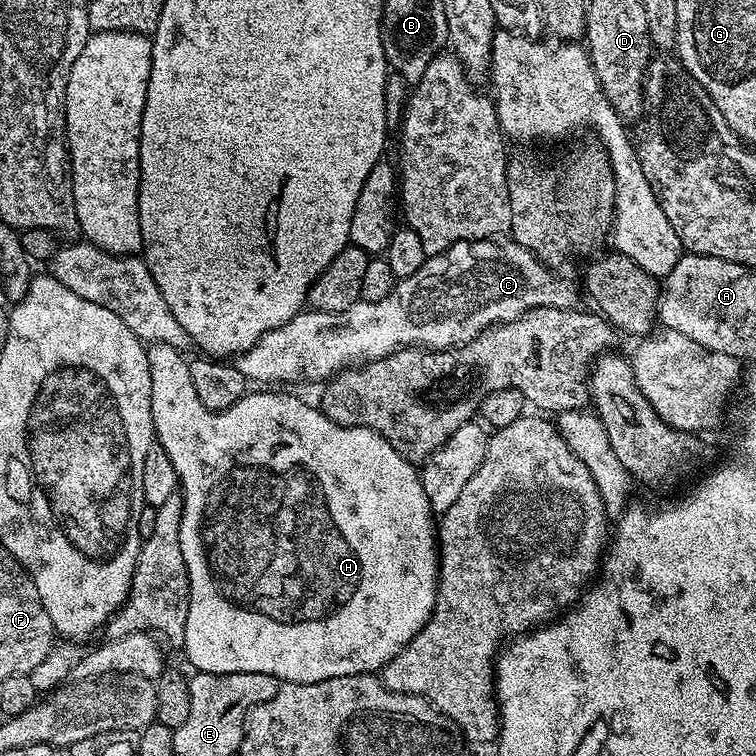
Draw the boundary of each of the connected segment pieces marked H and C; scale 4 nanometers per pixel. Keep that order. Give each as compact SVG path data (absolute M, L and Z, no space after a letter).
M148 344L152 426L159 447L174 462L178 492L184 502L180 515L180 545L188 571L188 613L182 647L198 672L234 674L257 672L277 676L289 684L309 684L343 676L376 674L404 649L430 618L436 601L438 532L417 465L407 460L382 434L369 428L348 428L334 422L315 403L307 404L288 392L249 391L221 412L211 412L198 399L188 360L181 349Z
M495 239L490 240L463 240L462 242L458 242L454 246L450 246L446 251L439 252L436 256L427 257L426 263L417 270L414 274L410 274L405 278L405 280L396 280L393 283L391 290L381 301L364 301L364 300L357 300L354 306L350 306L346 310L342 310L341 312L318 312L315 310L308 311L302 310L298 313L297 316L294 318L290 318L290 322L286 322L281 328L275 328L274 330L270 330L266 334L262 334L262 338L258 338L258 342L256 343L253 348L249 348L246 353L246 359L248 359L248 364L246 363L246 375L249 381L256 382L256 380L296 380L299 376L305 376L308 380L320 380L319 382L327 382L332 379L333 376L336 375L338 372L344 371L345 368L351 368L353 366L359 366L369 360L377 360L378 358L382 358L383 356L388 356L391 352L396 352L400 348L415 348L417 346L421 348L455 348L457 344L466 344L471 345L472 339L475 338L478 334L482 334L488 328L493 328L495 324L502 324L504 325L506 322L510 322L511 320L517 320L522 314L526 314L530 310L534 310L535 308L571 308L575 309L577 307L576 304L576 292L574 289L571 288L570 285L567 284L566 281L563 280L560 276L555 276L553 269L549 267L549 265L543 264L541 260L539 260L536 255L530 250L526 250L521 244L517 244L515 242L507 242L508 244L500 244L504 242L497 242Z

